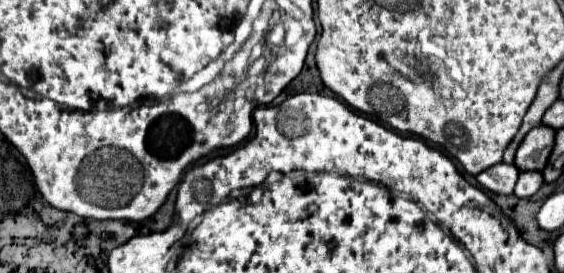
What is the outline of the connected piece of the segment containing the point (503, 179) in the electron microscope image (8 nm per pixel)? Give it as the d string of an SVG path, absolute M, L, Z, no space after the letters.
M500 162L498 166L490 166L476 176L478 184L494 194L512 194L519 176L519 170L514 164Z

